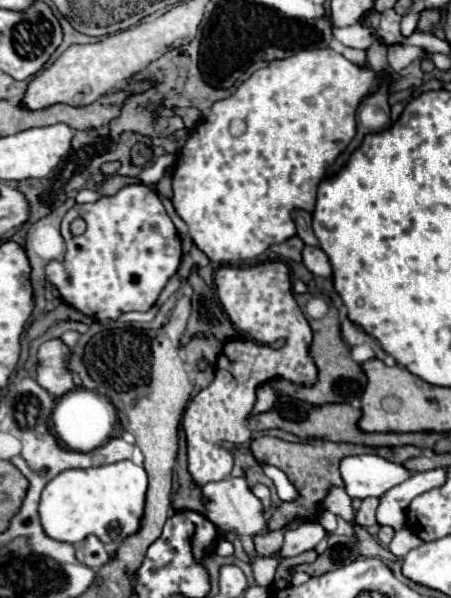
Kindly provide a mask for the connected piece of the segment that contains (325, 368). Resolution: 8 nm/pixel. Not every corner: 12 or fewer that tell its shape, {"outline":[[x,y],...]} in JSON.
{"outline":[[335,307],[313,327],[319,379],[293,387],[311,405],[355,403],[367,375],[341,339]]}

